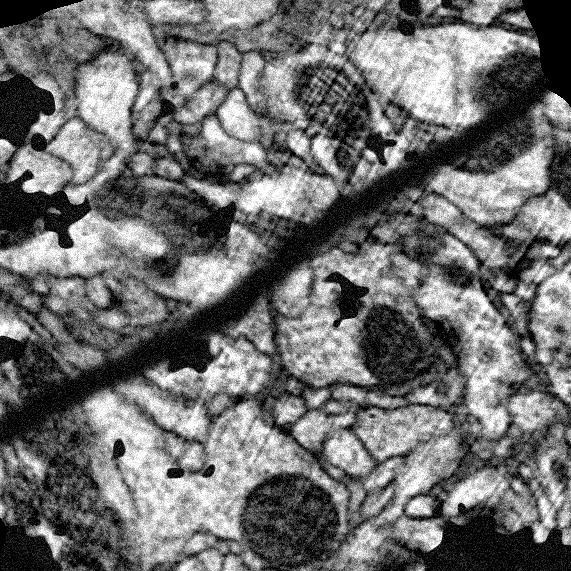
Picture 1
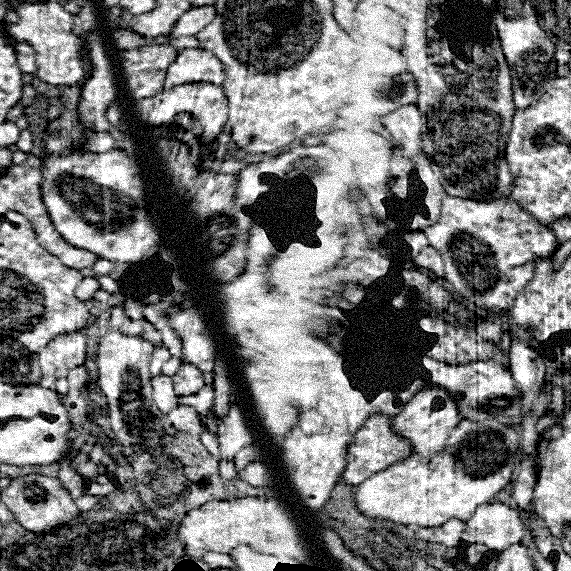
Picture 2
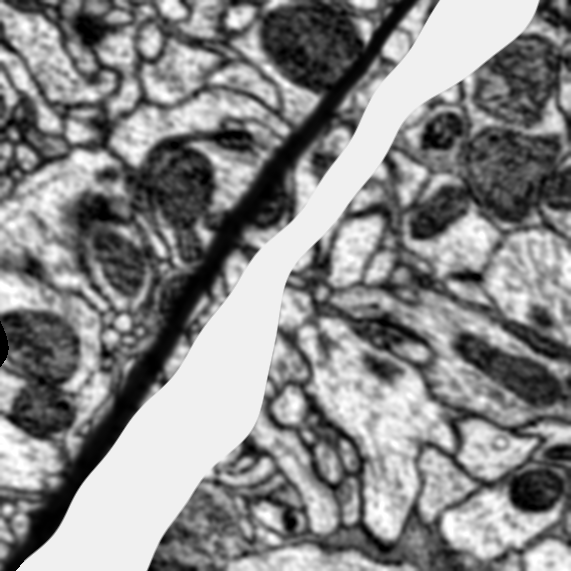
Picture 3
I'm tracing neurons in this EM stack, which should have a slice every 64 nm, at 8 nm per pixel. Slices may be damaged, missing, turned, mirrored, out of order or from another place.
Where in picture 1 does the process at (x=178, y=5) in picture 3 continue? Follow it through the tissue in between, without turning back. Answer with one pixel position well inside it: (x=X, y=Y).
(x=422, y=506)

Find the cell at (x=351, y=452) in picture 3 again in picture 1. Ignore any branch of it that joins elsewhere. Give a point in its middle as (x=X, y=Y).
(x=140, y=164)

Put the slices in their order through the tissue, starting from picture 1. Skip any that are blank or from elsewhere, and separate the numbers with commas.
1, 2, 3

